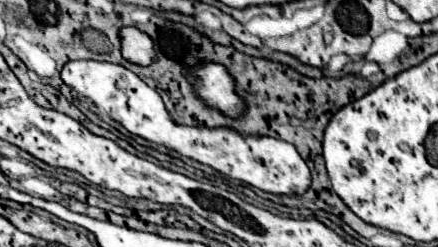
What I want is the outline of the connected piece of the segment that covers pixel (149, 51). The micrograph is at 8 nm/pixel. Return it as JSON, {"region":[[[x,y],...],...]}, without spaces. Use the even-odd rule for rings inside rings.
{"region":[[[121,27],[119,29],[119,39],[121,39],[121,53],[123,59],[133,63],[133,65],[151,65],[157,61],[153,39],[143,33],[137,27]]]}

